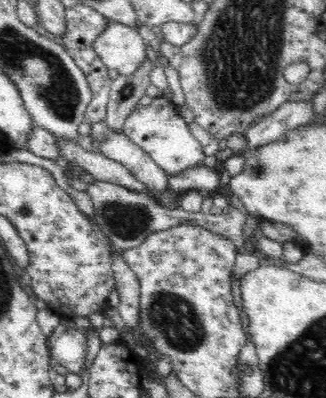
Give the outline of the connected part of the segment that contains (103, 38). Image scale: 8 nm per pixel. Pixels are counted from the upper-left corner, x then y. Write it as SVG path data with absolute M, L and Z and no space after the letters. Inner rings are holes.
M107 20L107 28L95 38L93 49L101 61L120 74L131 74L149 60L147 45L135 28Z

